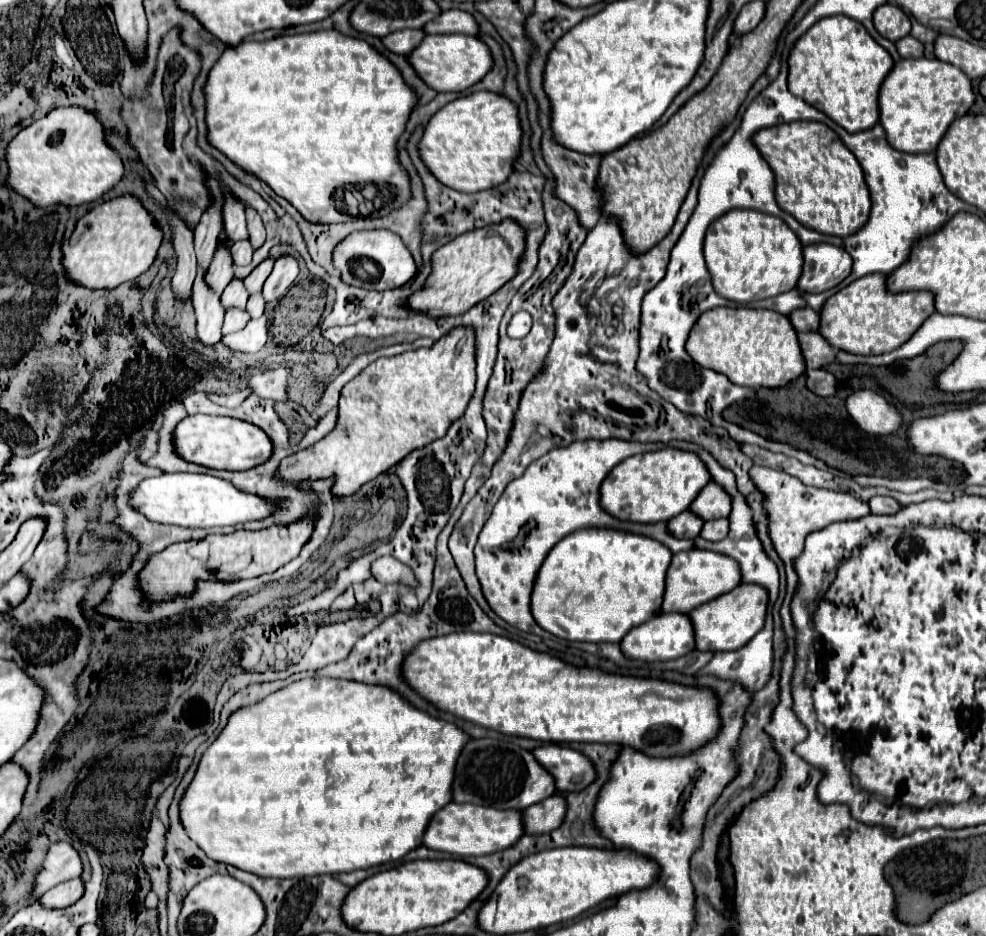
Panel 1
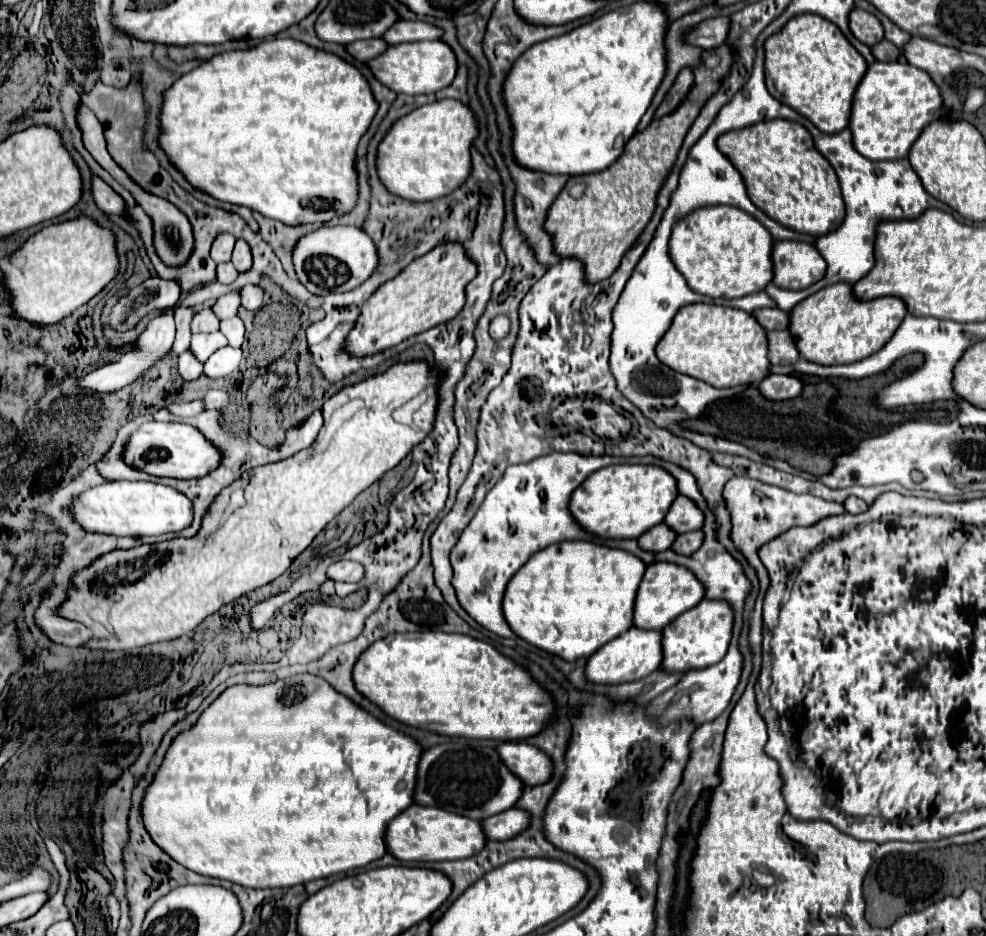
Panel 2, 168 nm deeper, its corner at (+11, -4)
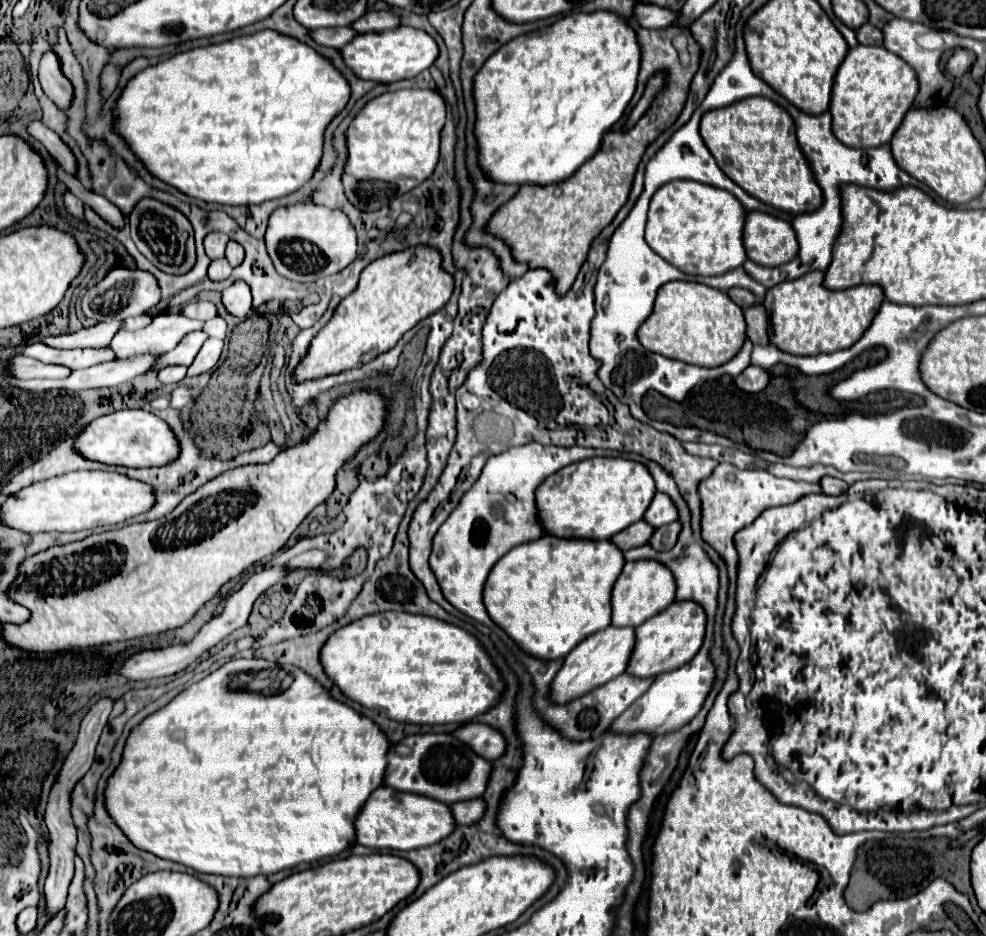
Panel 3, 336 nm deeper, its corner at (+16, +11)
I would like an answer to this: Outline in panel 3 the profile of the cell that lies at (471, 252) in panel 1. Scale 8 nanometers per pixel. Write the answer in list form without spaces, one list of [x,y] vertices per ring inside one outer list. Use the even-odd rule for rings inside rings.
[[[416,245],[416,249],[396,251],[396,253],[390,253],[390,255],[384,255],[380,259],[372,261],[362,271],[358,289],[340,301],[340,305],[334,311],[334,317],[312,339],[308,353],[304,355],[302,363],[296,369],[296,379],[298,381],[316,379],[316,377],[324,377],[328,373],[340,373],[344,369],[360,367],[360,365],[372,361],[376,355],[392,349],[398,343],[398,339],[406,331],[410,331],[418,321],[440,311],[448,303],[452,289],[454,289],[454,277],[442,269],[442,255],[438,249],[432,249],[432,245]]]

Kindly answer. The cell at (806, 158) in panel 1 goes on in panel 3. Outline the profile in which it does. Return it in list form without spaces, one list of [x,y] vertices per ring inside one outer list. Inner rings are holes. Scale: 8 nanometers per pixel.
[[[750,97],[736,105],[708,111],[700,121],[700,133],[720,169],[752,197],[792,215],[812,213],[822,207],[824,193],[798,145],[794,119],[774,101]]]

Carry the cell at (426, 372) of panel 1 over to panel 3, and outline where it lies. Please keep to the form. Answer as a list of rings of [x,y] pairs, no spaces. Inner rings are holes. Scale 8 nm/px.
[[[356,389],[350,395],[334,399],[328,415],[306,439],[282,449],[270,463],[242,465],[220,473],[220,477],[214,477],[188,495],[166,519],[104,531],[76,543],[54,545],[26,559],[22,563],[22,575],[10,589],[10,597],[28,607],[32,617],[22,625],[4,623],[4,639],[26,651],[62,651],[158,635],[182,627],[224,583],[238,577],[250,565],[272,557],[286,545],[310,511],[332,495],[338,469],[380,435],[386,417],[388,399],[378,389]]]

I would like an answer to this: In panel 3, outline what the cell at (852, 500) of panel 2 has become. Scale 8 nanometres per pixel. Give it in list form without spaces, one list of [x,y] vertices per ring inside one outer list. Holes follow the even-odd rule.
[[[822,477],[820,485],[826,495],[840,495],[848,491],[848,483],[844,483],[842,479],[834,479],[834,477]]]

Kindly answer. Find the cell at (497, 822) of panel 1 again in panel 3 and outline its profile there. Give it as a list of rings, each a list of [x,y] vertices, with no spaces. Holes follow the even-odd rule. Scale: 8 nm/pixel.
[[[380,787],[370,795],[356,819],[356,841],[374,849],[410,851],[440,843],[448,833],[452,833],[452,829],[456,829],[456,821],[452,821],[452,811],[442,801]]]

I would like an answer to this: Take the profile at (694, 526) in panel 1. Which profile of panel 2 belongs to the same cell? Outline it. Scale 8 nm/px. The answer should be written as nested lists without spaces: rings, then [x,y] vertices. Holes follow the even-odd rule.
[[[657,524],[657,528],[651,528],[649,532],[645,532],[645,536],[637,540],[637,544],[641,550],[647,550],[647,552],[663,552],[673,544],[675,538],[677,534],[669,532],[665,524]]]

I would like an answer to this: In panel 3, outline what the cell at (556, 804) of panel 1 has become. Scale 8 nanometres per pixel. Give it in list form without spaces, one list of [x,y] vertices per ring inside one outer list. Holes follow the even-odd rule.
[[[472,799],[472,801],[460,801],[456,805],[450,805],[454,819],[458,825],[472,825],[476,821],[480,821],[480,817],[484,815],[484,801],[480,799]]]

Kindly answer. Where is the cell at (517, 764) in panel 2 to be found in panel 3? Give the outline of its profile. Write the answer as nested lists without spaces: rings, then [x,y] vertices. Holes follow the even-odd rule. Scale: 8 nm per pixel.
[[[474,721],[466,723],[460,729],[456,729],[454,735],[462,743],[470,745],[474,753],[482,755],[488,761],[496,761],[496,757],[500,757],[500,753],[504,753],[504,749],[508,747],[504,735],[498,729],[484,723],[474,723]]]

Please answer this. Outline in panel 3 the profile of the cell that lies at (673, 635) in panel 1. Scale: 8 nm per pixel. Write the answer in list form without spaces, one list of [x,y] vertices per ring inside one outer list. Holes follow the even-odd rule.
[[[608,627],[600,633],[588,635],[588,639],[584,639],[580,645],[576,645],[576,649],[572,649],[566,655],[562,669],[558,671],[556,679],[552,681],[552,701],[556,701],[556,703],[572,701],[576,697],[586,695],[594,687],[600,687],[606,681],[624,673],[634,645],[636,645],[636,631],[634,629],[612,629],[612,627]]]

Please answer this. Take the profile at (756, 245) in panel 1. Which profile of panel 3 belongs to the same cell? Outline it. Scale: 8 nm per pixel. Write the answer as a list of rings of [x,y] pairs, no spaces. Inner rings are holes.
[[[672,181],[662,185],[650,201],[646,241],[682,273],[724,275],[742,267],[748,259],[744,249],[744,213],[742,203],[728,191],[698,181]]]

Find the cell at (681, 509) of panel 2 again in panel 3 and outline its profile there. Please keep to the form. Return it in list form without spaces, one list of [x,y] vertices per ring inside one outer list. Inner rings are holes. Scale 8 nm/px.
[[[656,493],[656,497],[652,499],[652,503],[644,515],[644,519],[652,527],[662,527],[662,525],[668,525],[672,521],[678,521],[678,509],[666,493]]]

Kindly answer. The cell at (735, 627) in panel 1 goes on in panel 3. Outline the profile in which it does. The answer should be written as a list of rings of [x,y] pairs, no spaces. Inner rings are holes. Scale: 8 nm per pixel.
[[[674,601],[664,613],[650,617],[636,629],[636,647],[628,663],[628,673],[636,677],[656,677],[670,669],[678,669],[692,661],[700,651],[706,635],[706,611],[694,601]]]

